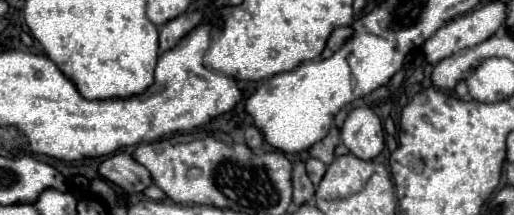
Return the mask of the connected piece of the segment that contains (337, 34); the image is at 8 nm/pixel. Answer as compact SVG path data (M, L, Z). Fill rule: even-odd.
M338 27L332 35L330 35L330 39L328 39L328 45L326 45L326 51L338 51L350 37L352 37L352 27Z

